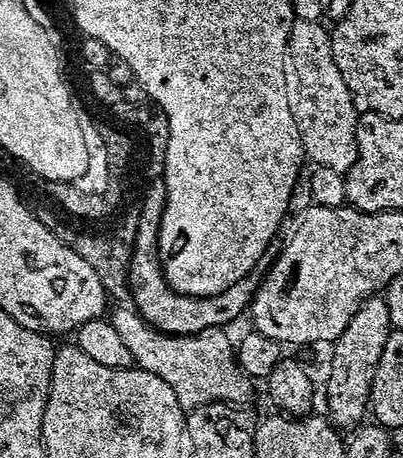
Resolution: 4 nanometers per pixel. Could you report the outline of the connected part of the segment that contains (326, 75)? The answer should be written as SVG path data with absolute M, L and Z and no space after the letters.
M295 19L292 30L288 30L288 42L284 50L284 78L286 93L290 107L294 109L294 121L300 130L302 150L311 165L328 170L347 173L358 157L356 144L356 126L360 115L352 102L352 94L348 86L344 86L344 78L340 78L340 70L336 70L336 62L332 58L330 34L325 23L316 20Z

